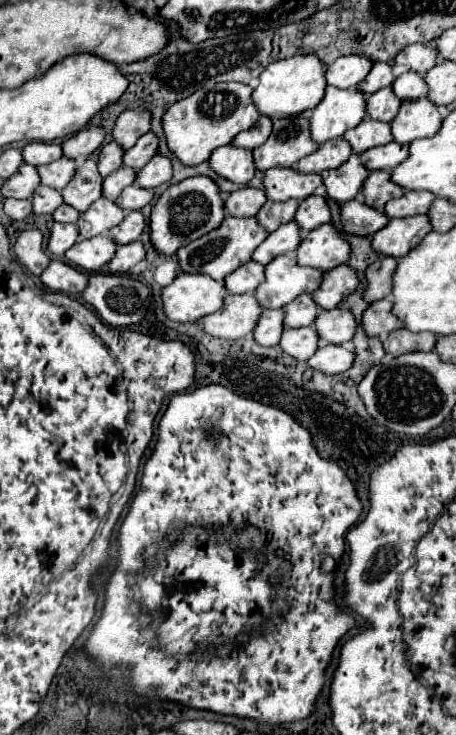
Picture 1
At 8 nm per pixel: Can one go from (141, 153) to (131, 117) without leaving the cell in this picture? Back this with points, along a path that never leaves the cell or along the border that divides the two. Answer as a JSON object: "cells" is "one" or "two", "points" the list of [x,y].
{"cells":"two","points":[[125,150],[134,147],[136,141],[138,141],[138,139],[142,137],[142,135],[145,135],[146,133],[149,133],[151,131]]}

